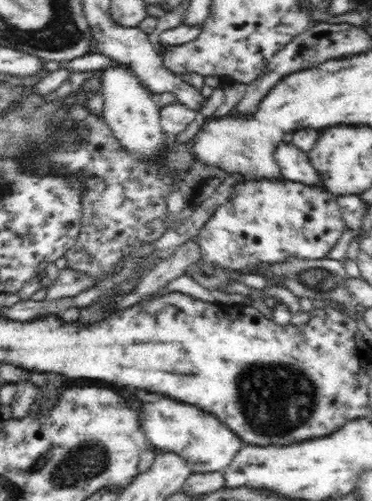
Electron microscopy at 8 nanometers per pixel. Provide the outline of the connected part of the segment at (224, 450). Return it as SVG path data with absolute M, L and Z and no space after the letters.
M162 396L155 403L140 402L140 428L157 451L173 451L189 464L191 473L223 471L245 443L215 415L195 405Z

